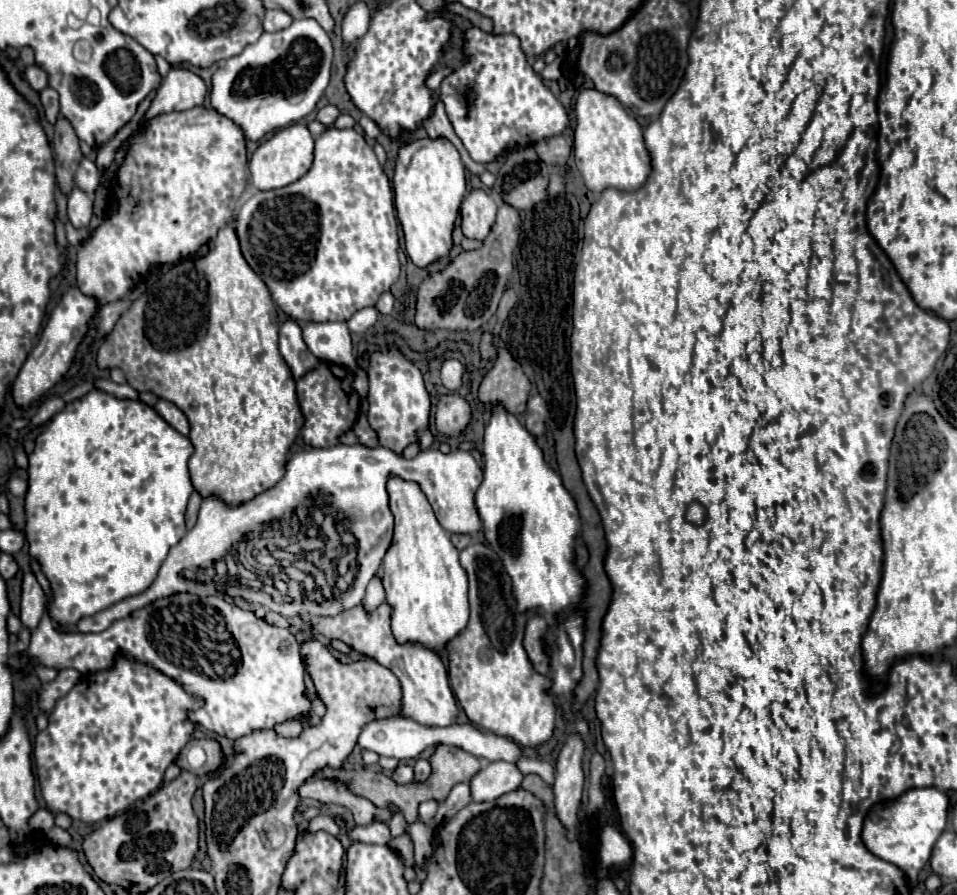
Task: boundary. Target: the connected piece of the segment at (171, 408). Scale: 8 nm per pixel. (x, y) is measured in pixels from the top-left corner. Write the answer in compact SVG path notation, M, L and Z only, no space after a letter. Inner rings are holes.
M160 399L160 401L154 405L154 409L156 409L176 431L180 431L182 435L188 435L188 419L186 419L186 415L184 415L174 403L170 403L170 401L166 401L166 399Z

